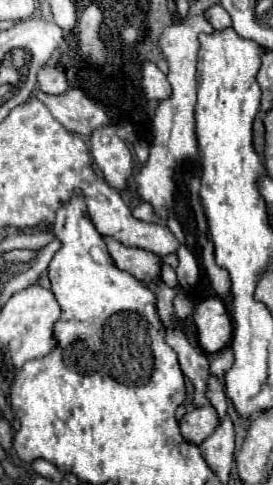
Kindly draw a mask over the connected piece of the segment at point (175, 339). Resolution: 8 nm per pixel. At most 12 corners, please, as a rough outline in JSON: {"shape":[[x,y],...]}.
{"shape":[[181,325],[167,329],[181,371],[193,385],[195,407],[207,399],[209,361],[187,343]]}

